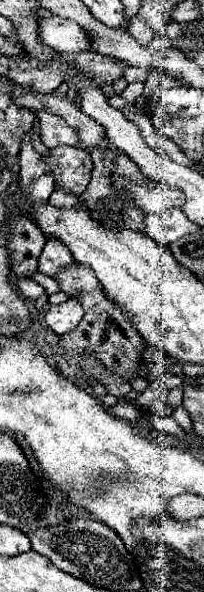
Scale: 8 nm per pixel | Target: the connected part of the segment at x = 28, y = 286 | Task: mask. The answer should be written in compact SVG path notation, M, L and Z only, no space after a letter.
M17 279L17 287L23 291L25 297L31 297L33 301L39 299L41 295L45 295L45 289L39 283L35 283L33 279Z

